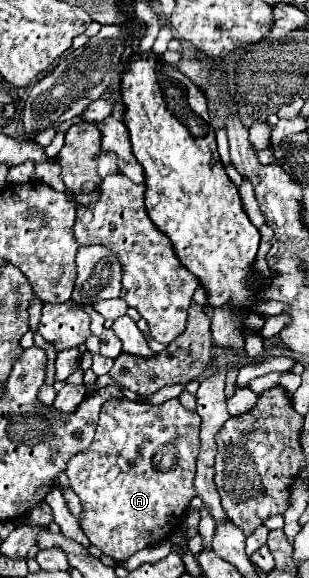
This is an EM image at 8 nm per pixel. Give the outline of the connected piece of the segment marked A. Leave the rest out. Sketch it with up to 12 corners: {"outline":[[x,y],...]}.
{"outline":[[114,398],[68,462],[92,546],[180,528],[200,416]]}

